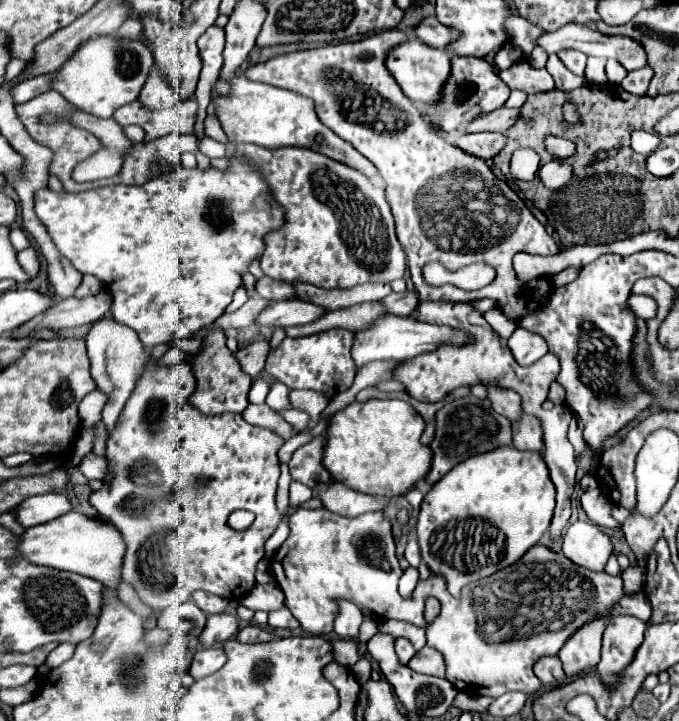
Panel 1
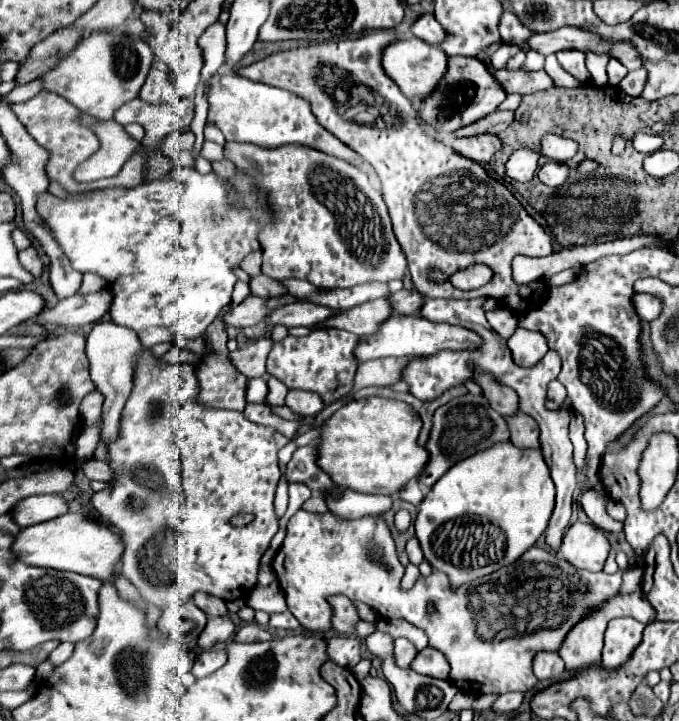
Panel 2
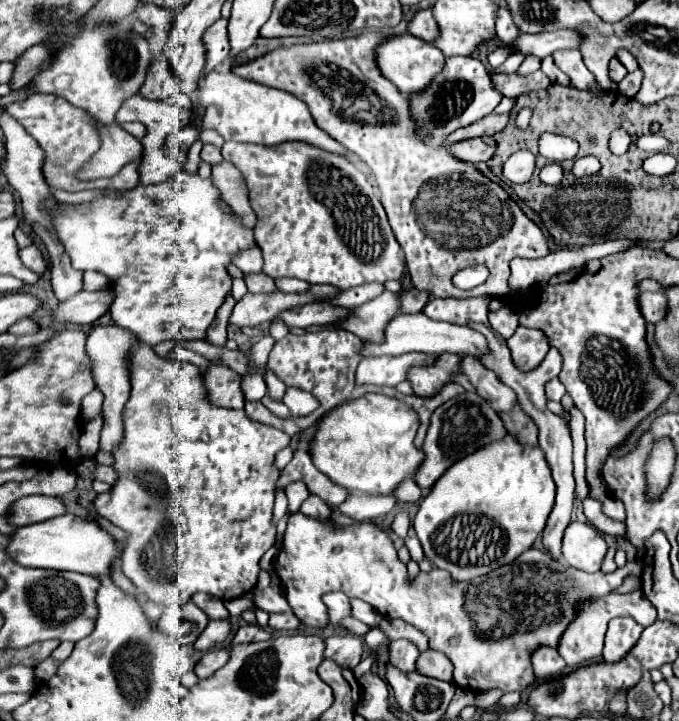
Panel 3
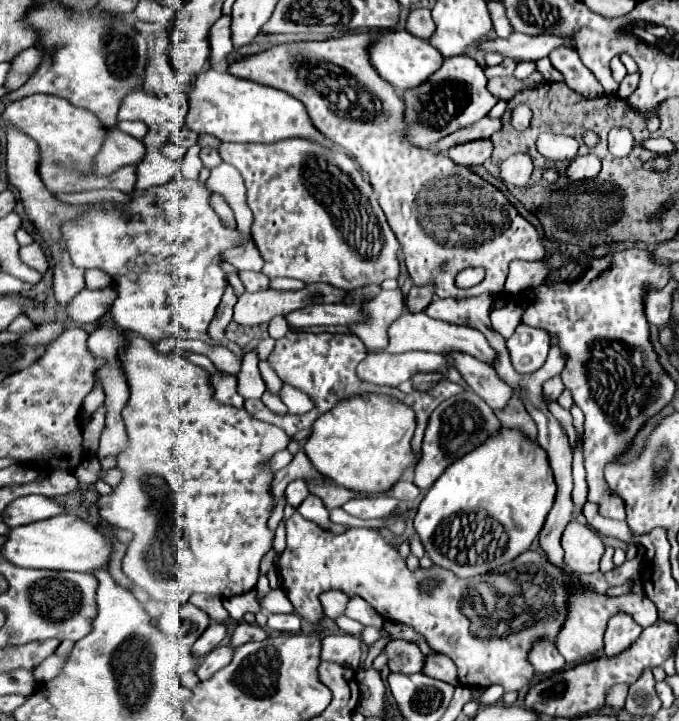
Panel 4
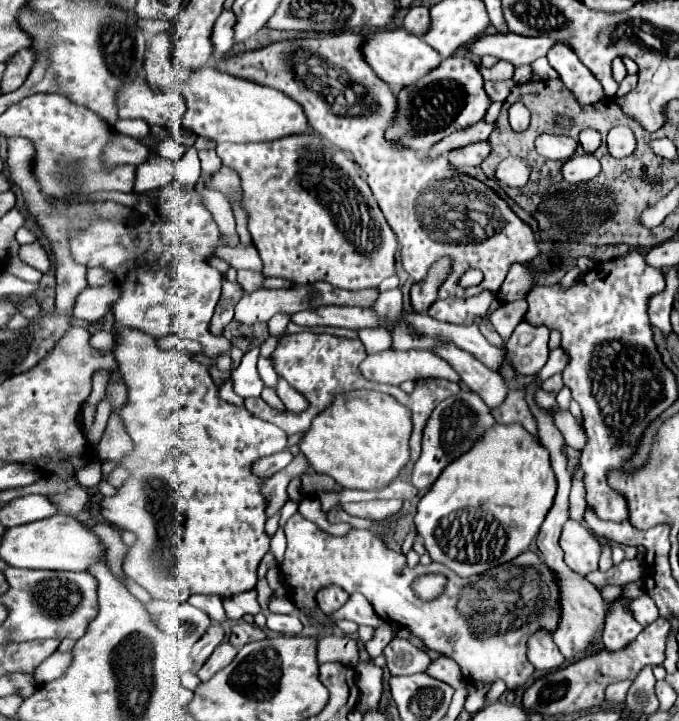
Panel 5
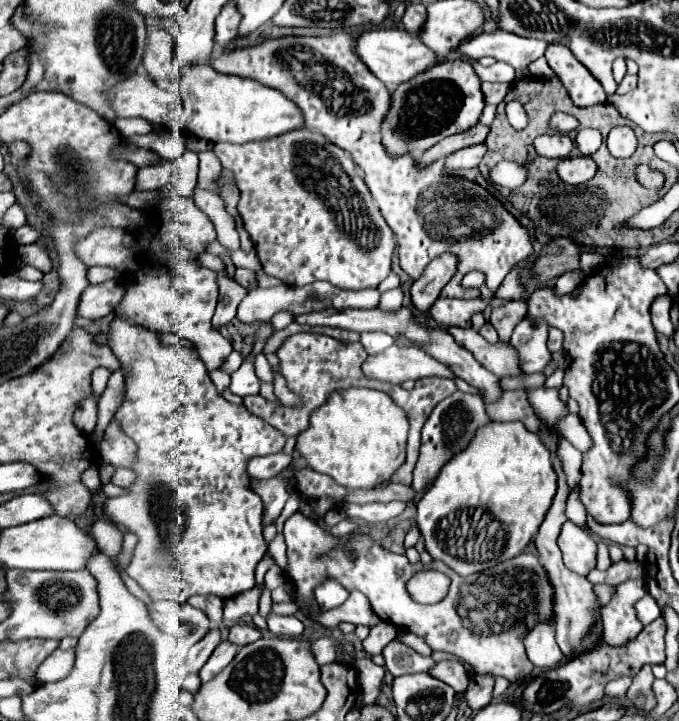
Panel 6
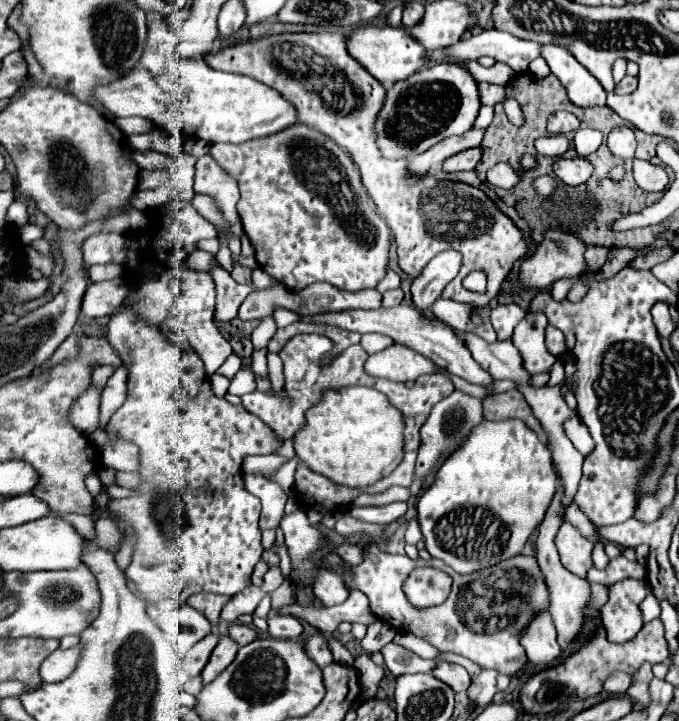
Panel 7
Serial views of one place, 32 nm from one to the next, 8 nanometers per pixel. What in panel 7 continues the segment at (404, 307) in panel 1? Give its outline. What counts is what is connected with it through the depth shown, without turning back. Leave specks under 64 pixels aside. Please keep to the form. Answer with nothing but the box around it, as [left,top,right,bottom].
[412,250,460,312]

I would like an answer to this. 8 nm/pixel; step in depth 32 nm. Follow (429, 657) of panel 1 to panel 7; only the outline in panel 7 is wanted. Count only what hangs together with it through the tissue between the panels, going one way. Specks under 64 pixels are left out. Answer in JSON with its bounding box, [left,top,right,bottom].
[432,662,470,692]

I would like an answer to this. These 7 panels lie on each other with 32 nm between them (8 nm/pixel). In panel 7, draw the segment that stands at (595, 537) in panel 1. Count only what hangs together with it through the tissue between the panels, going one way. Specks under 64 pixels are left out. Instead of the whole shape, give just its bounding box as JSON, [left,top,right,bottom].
[556,522,592,576]

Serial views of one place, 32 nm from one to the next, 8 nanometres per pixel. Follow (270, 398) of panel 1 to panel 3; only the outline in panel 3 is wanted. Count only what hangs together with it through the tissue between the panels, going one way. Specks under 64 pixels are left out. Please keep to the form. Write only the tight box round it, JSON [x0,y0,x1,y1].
[264,368,286,400]

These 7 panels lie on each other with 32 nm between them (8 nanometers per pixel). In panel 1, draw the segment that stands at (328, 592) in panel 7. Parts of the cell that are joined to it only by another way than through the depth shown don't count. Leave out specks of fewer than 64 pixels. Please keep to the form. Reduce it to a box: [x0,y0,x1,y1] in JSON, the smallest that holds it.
[334,600,364,638]

